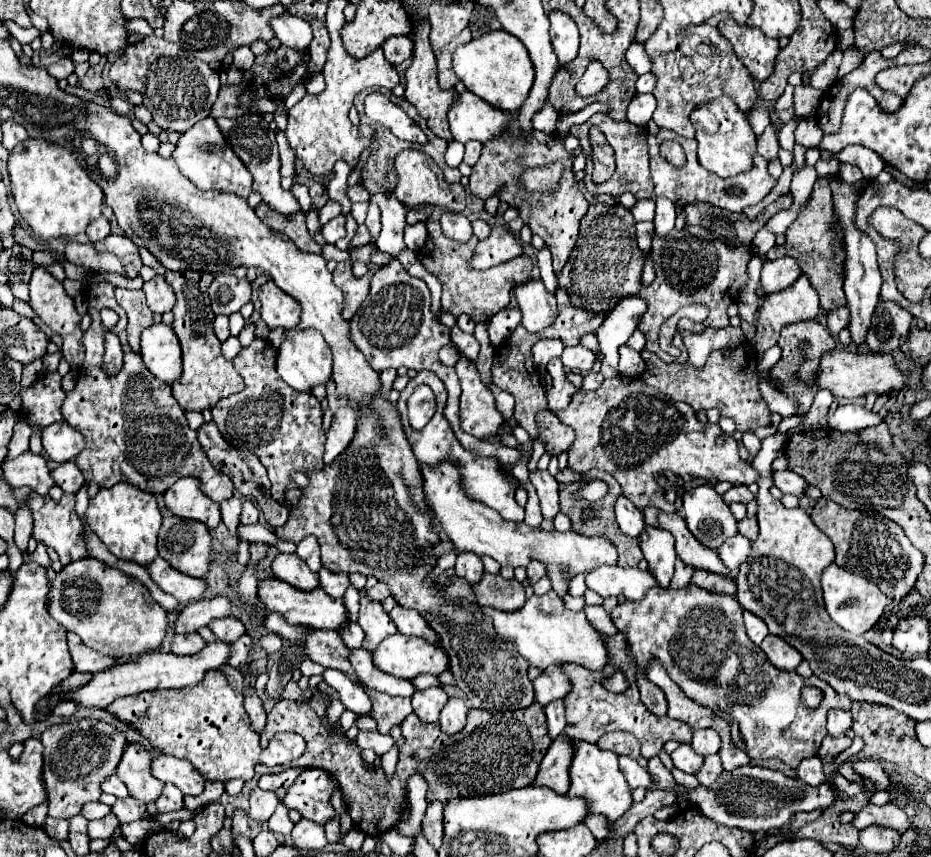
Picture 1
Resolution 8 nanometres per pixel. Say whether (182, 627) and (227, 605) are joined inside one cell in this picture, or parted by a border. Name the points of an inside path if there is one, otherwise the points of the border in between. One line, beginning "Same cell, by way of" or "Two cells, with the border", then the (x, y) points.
Same cell, by way of (204, 617)

